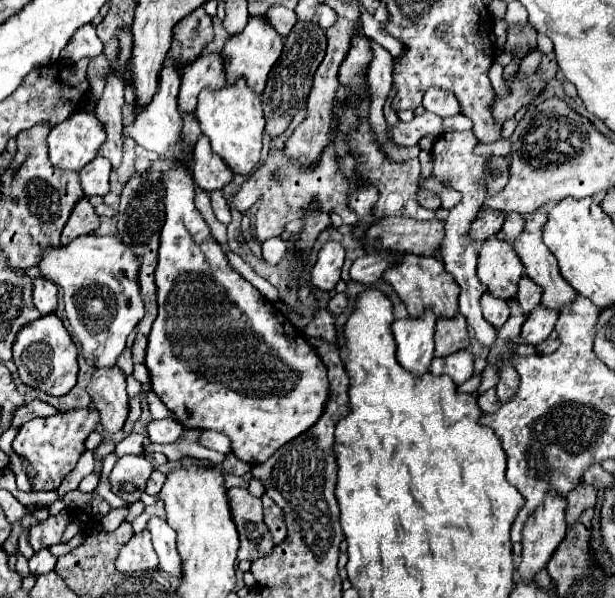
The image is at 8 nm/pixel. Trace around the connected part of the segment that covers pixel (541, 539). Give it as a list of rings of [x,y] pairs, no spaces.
[[[549,489],[547,495],[545,495],[545,501],[543,501],[543,503],[529,515],[529,519],[525,521],[523,539],[521,539],[523,555],[521,555],[521,563],[519,563],[519,567],[517,567],[517,573],[521,575],[521,581],[533,581],[535,573],[547,565],[549,555],[551,555],[551,553],[555,551],[555,547],[563,541],[563,535],[565,535],[565,531],[567,531],[565,507],[567,507],[565,497],[561,497],[557,491]]]

